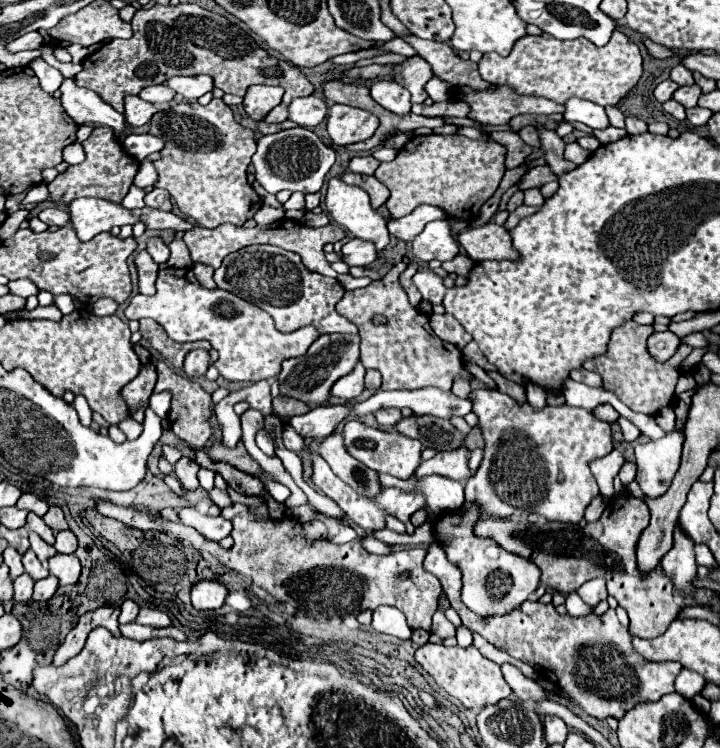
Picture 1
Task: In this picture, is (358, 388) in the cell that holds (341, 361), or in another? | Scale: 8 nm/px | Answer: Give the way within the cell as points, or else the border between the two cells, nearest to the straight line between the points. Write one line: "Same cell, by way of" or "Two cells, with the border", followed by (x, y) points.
Two cells, with the border (331, 395), (332, 386), (340, 378), (343, 378), (344, 376), (346, 376), (346, 374), (352, 372), (352, 370), (355, 369), (356, 364), (360, 361)

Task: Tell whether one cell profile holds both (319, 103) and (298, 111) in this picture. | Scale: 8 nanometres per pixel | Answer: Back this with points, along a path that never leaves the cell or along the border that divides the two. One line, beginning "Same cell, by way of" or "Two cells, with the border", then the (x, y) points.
Same cell, by way of (309, 103)

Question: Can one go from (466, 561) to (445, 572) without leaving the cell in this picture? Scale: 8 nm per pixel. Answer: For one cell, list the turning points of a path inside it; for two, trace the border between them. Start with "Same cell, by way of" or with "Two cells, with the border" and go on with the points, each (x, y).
Two cells, with the border (437, 541), (442, 545), (448, 560), (461, 570), (463, 583), (461, 599), (472, 612), (480, 616)

